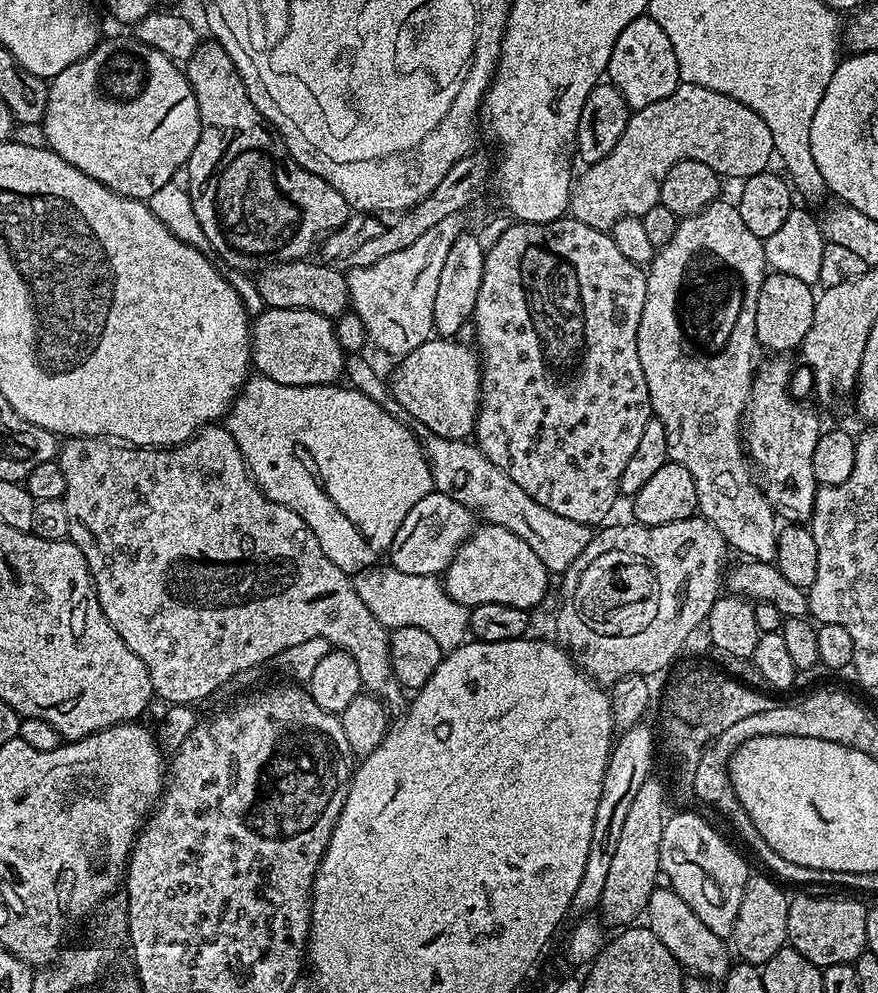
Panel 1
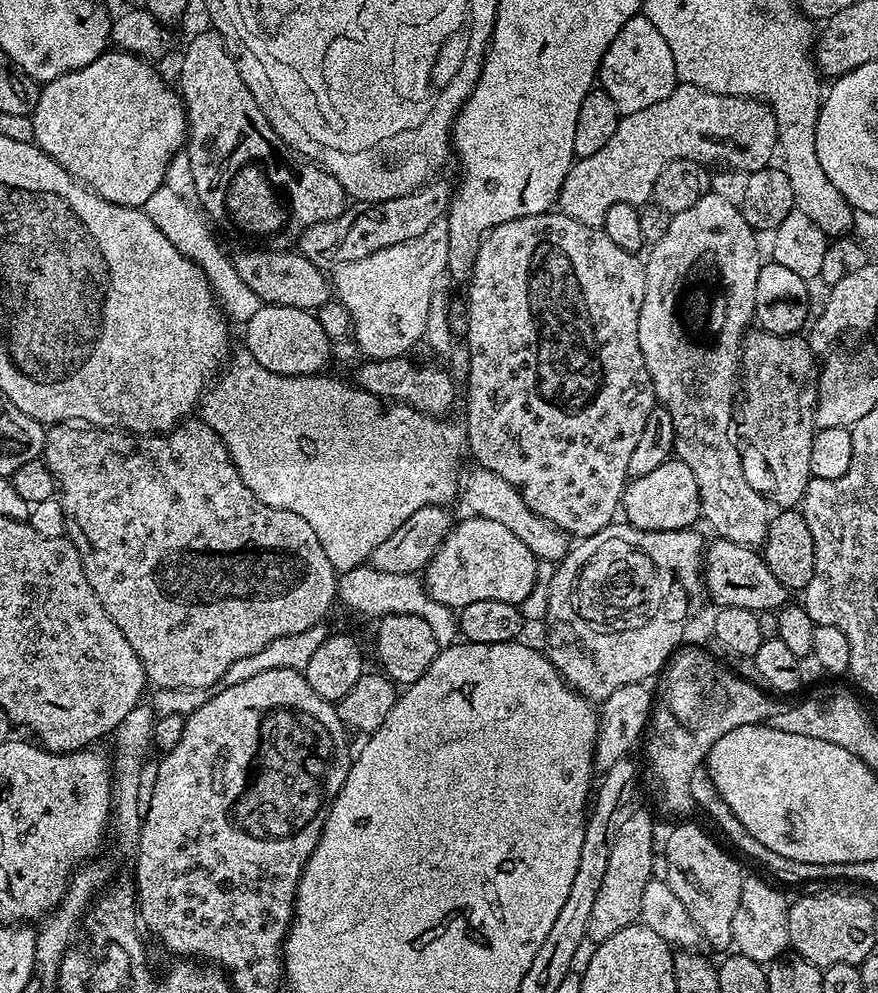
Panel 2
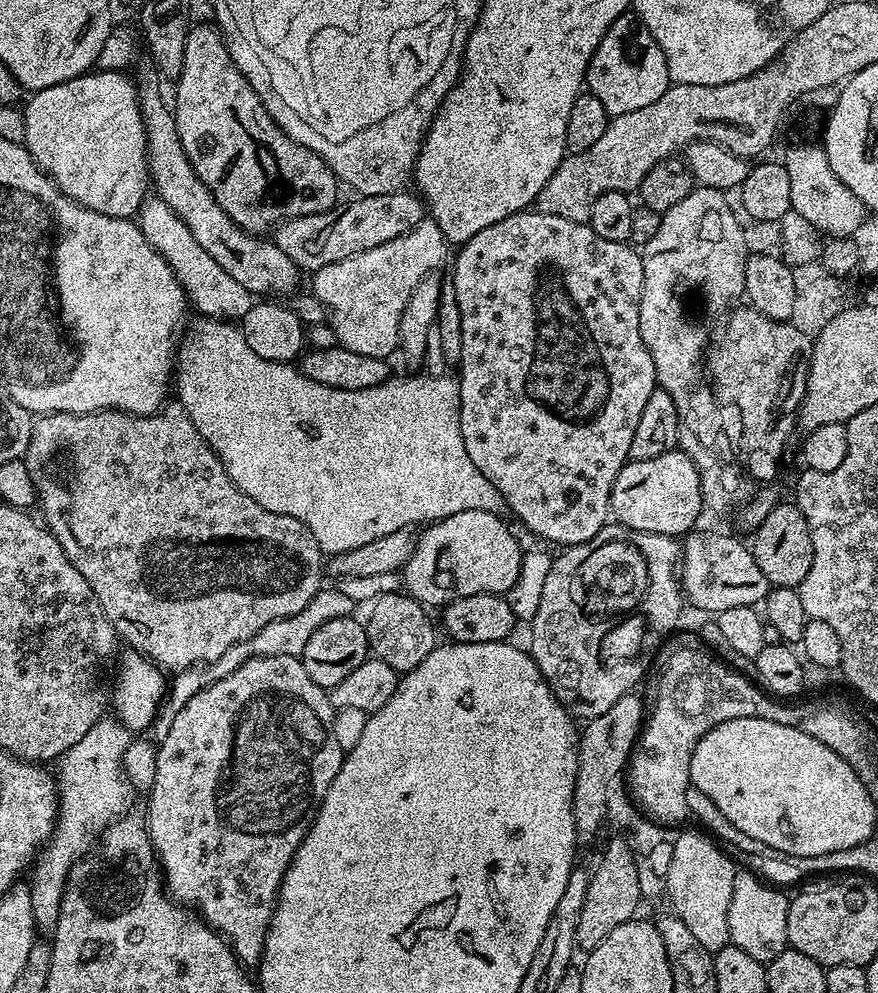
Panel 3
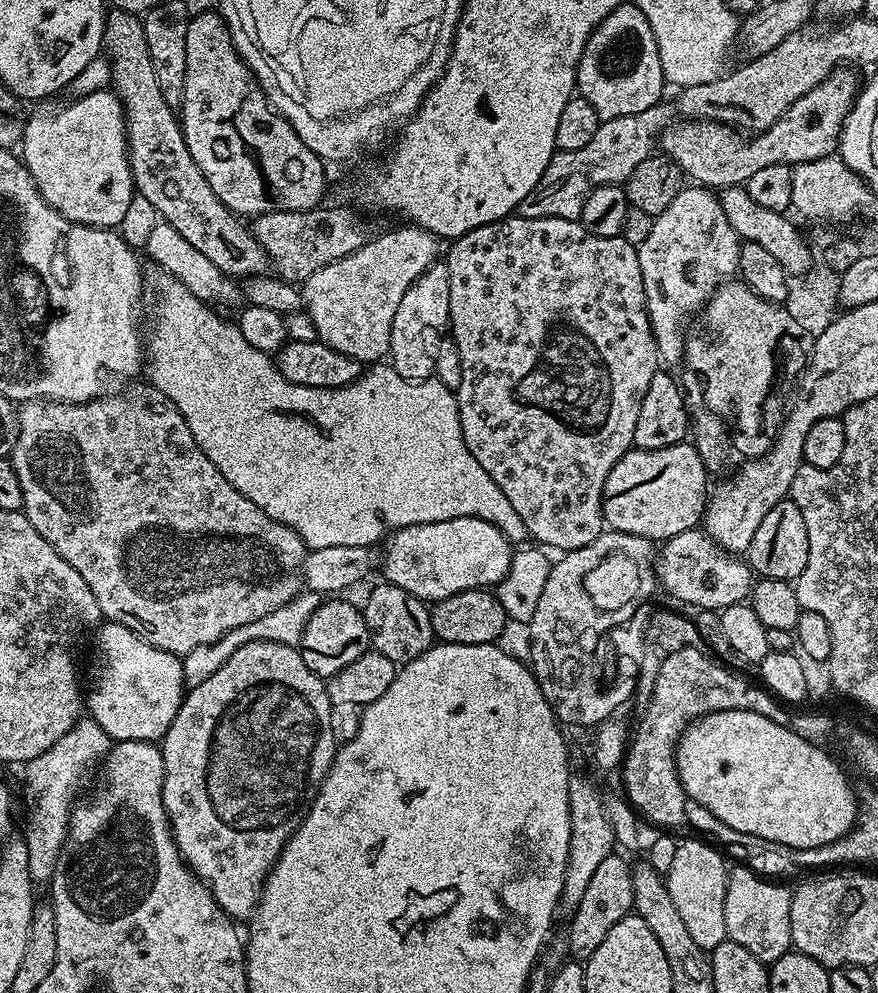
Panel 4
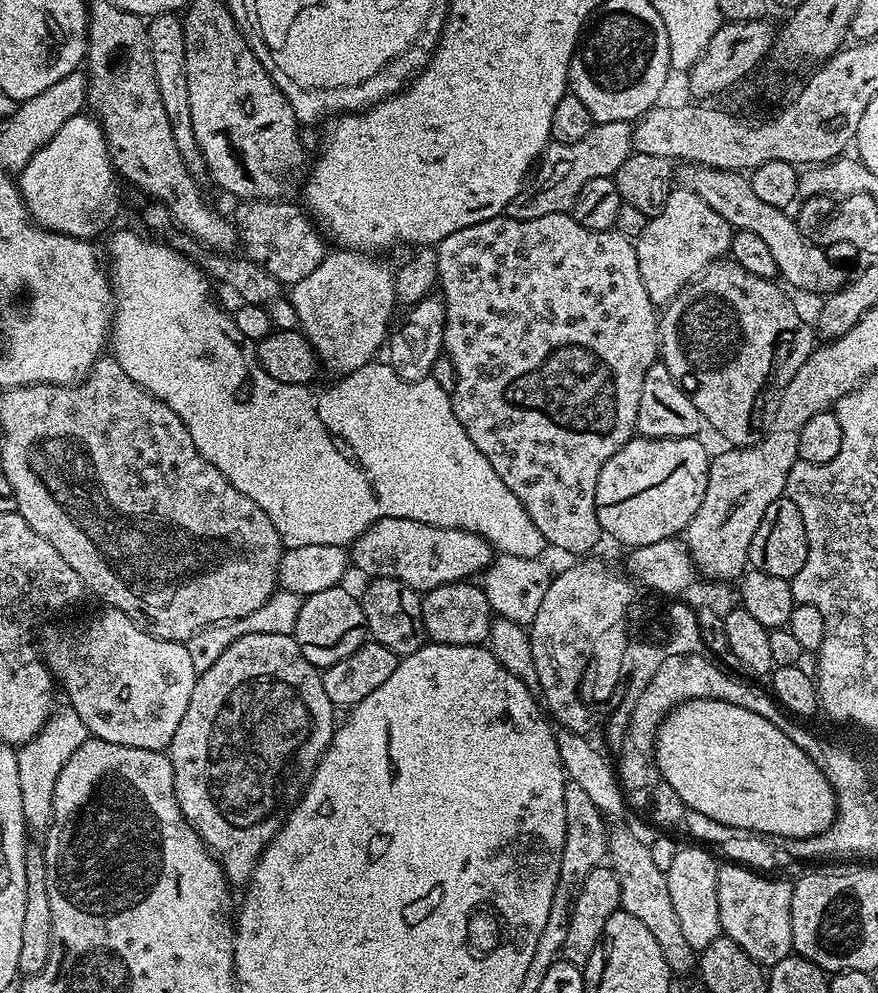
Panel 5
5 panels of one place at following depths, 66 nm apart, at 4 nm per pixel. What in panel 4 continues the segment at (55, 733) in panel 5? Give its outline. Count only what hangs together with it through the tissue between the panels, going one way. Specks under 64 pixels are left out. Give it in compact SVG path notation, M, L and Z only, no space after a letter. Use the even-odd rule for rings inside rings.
M81 718L71 730L62 734L62 738L58 738L58 742L54 742L54 746L50 746L50 750L38 754L38 758L23 765L24 784L28 787L32 813L28 816L22 839L28 845L28 872L32 875L33 885L47 885L51 881L58 854L68 839L68 817L77 799L76 787L83 782L88 764L95 760L96 763L103 761L109 747L106 730L102 730L102 726L90 718Z

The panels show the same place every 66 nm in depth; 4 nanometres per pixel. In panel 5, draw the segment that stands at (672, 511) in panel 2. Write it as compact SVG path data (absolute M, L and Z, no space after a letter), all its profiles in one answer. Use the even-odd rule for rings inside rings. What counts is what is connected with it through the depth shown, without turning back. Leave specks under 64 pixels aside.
M696 436L628 440L604 463L602 474L598 474L596 517L600 523L601 533L605 537L613 536L620 544L628 544L629 549L679 537L694 518L694 514L698 514L698 506L702 506L709 463L710 452L704 449L703 442Z

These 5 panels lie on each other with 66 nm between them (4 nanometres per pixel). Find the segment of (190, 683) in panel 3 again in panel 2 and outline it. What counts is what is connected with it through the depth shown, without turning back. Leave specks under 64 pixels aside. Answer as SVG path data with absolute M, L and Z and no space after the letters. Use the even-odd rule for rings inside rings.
M311 629L299 632L294 635L284 635L282 638L274 639L268 643L266 647L258 651L256 654L247 656L227 667L226 674L219 679L216 684L211 684L209 688L165 688L155 691L154 700L150 702L153 715L158 718L182 716L187 717L194 710L202 706L203 702L209 701L214 694L218 694L228 686L234 686L240 682L244 682L254 674L260 674L263 670L270 669L294 669L303 671L305 666L309 664L311 655L314 654L318 646L323 640L323 635L313 632Z

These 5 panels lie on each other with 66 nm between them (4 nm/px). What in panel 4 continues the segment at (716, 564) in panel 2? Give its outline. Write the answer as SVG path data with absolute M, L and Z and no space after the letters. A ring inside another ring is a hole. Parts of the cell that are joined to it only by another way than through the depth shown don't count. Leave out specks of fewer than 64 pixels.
M699 527L674 534L659 545L654 560L656 579L676 600L693 604L696 610L719 610L726 606L745 603L752 595L754 573L747 559L728 552L709 538L707 532Z

